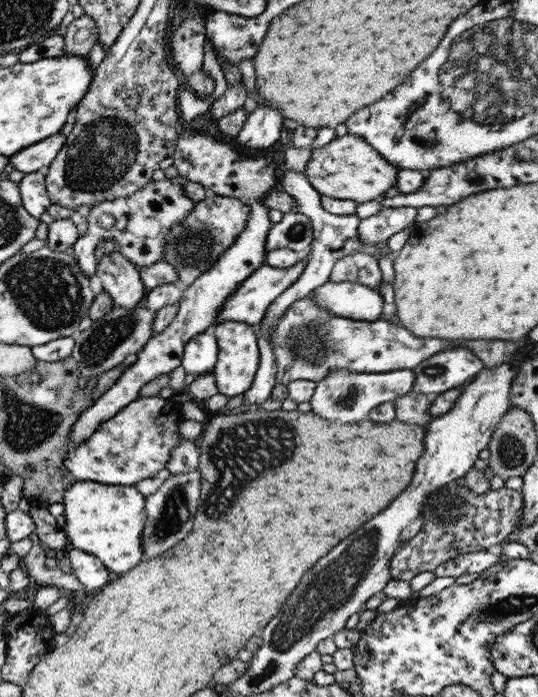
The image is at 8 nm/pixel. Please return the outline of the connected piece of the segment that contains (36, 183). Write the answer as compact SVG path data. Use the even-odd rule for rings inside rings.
M39 171L29 173L19 182L22 206L34 218L40 219L41 214L46 212L51 205L46 186L45 176Z

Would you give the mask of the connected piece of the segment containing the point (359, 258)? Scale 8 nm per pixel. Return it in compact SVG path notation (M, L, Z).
M350 254L338 260L331 270L332 282L354 282L370 288L379 289L382 272L378 261L370 254Z

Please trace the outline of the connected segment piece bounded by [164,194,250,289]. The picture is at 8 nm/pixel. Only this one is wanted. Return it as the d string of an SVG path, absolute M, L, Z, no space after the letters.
M206 196L204 200L196 202L194 210L180 222L170 228L170 234L166 236L166 250L164 261L174 267L180 275L179 286L188 288L200 274L212 267L218 257L238 238L248 223L250 208L237 198L229 196Z

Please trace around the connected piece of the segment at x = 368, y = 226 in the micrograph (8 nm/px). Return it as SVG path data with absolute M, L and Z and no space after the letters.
M414 207L384 208L364 218L358 226L358 239L366 245L387 241L392 234L412 225L416 220Z

